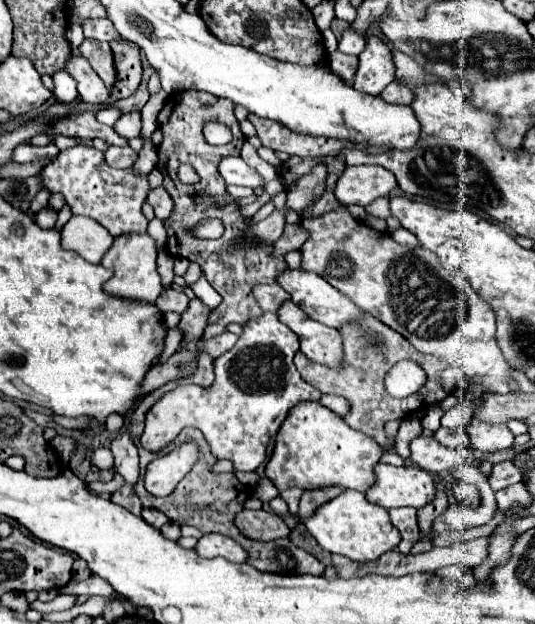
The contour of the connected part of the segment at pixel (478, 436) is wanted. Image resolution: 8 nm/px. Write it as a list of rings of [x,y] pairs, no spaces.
[[[478,393],[472,399],[474,401],[474,415],[472,415],[472,421],[468,425],[472,449],[480,449],[484,453],[510,449],[514,443],[514,435],[504,423],[494,425],[494,423],[484,423],[484,421],[476,419],[476,411],[480,411],[480,399],[482,399],[482,393]]]

